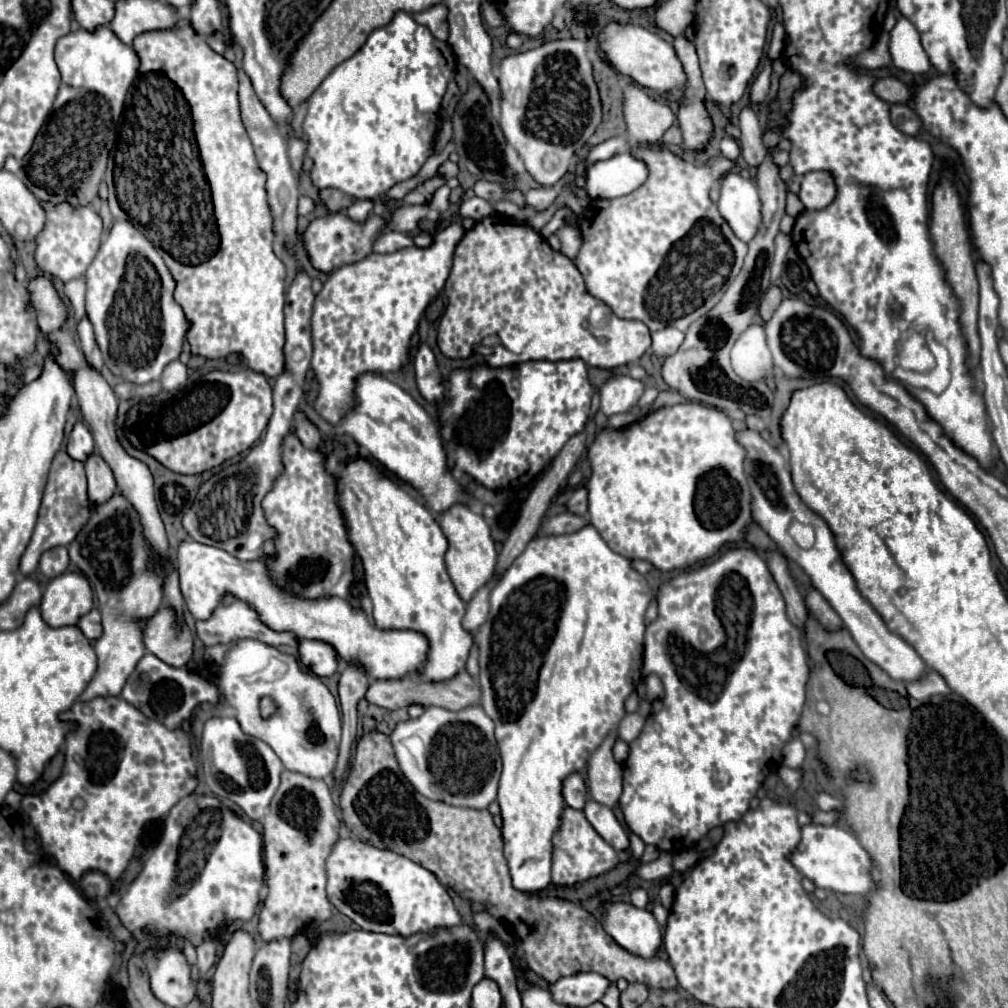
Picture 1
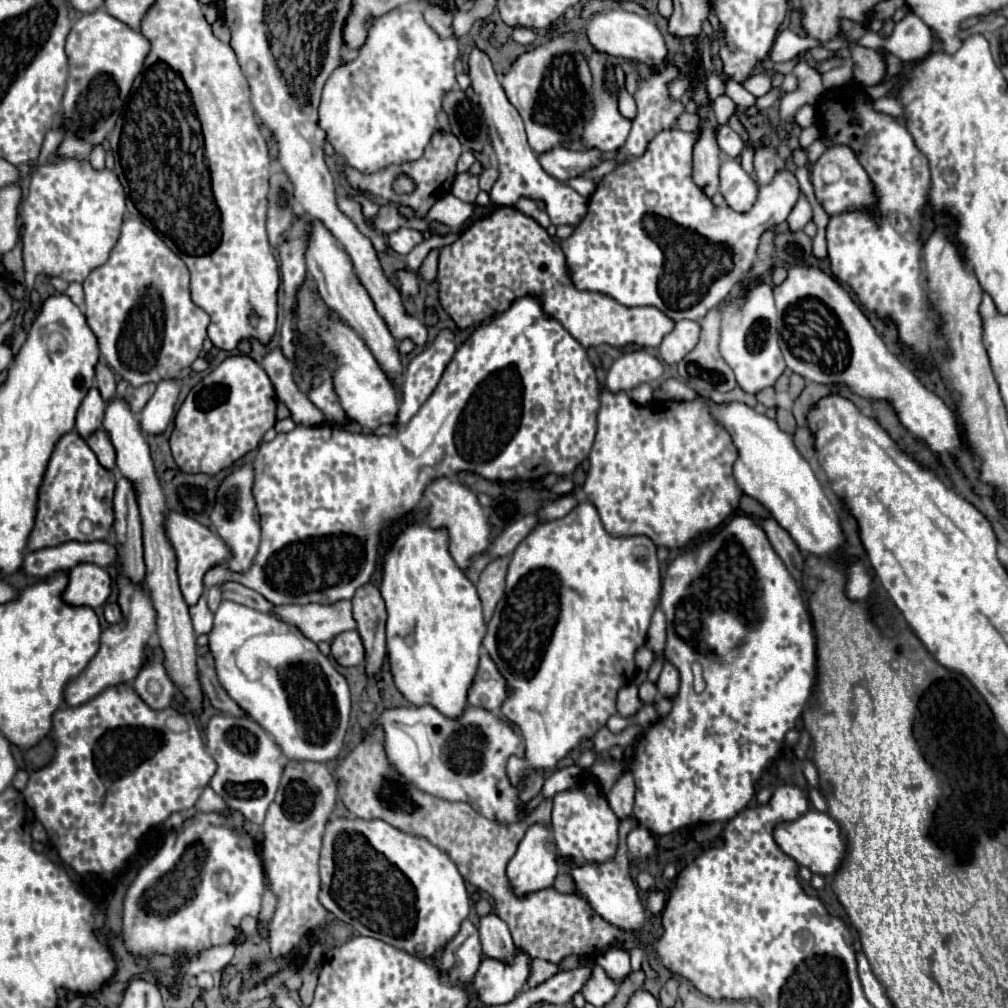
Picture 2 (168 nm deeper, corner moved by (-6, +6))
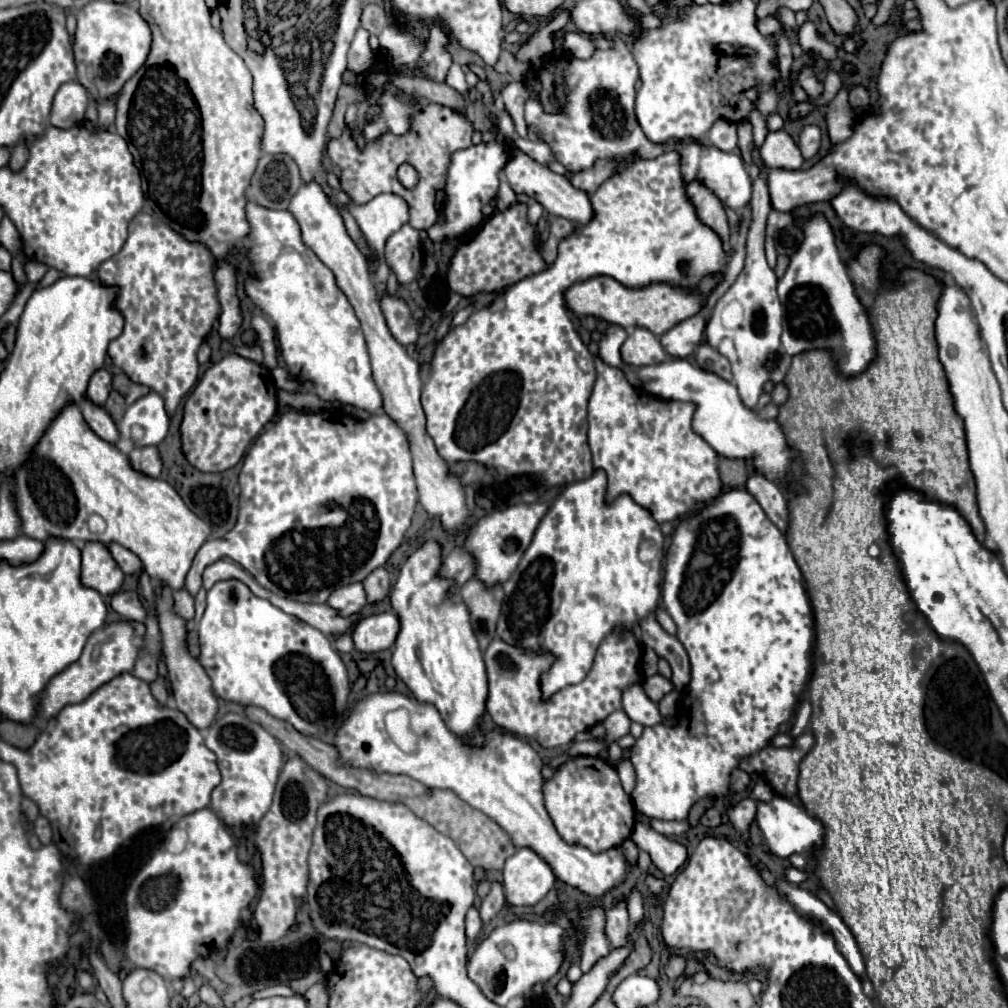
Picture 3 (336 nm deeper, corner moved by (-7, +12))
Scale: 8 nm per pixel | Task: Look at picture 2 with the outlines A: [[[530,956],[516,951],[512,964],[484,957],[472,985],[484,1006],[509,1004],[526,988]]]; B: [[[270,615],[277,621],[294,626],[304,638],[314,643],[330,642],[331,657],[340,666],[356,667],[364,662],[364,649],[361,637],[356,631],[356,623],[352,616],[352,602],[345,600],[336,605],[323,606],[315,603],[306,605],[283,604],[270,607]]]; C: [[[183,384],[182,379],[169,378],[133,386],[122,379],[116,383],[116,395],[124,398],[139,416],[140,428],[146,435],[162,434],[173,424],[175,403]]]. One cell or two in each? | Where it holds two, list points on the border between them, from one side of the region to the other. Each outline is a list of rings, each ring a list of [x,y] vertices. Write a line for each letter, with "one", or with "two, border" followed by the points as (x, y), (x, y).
A: one
B: two, border (355, 630), (341, 631), (329, 641)
C: two, border (157, 383), (152, 396), (139, 412), (139, 415)

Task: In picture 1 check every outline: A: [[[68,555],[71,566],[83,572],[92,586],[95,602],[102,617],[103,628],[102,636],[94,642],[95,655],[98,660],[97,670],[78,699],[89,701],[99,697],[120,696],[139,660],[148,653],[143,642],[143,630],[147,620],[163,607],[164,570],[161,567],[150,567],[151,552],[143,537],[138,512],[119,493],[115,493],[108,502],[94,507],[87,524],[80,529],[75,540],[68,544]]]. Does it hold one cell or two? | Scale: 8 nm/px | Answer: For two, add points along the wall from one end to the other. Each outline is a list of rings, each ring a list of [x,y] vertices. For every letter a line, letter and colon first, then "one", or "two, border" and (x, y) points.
A: one

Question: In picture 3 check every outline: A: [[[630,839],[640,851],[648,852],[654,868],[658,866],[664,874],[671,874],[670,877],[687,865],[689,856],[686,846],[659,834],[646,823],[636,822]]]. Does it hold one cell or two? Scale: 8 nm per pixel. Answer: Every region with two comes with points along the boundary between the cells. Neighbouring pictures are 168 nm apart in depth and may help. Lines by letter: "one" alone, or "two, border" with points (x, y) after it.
A: one

